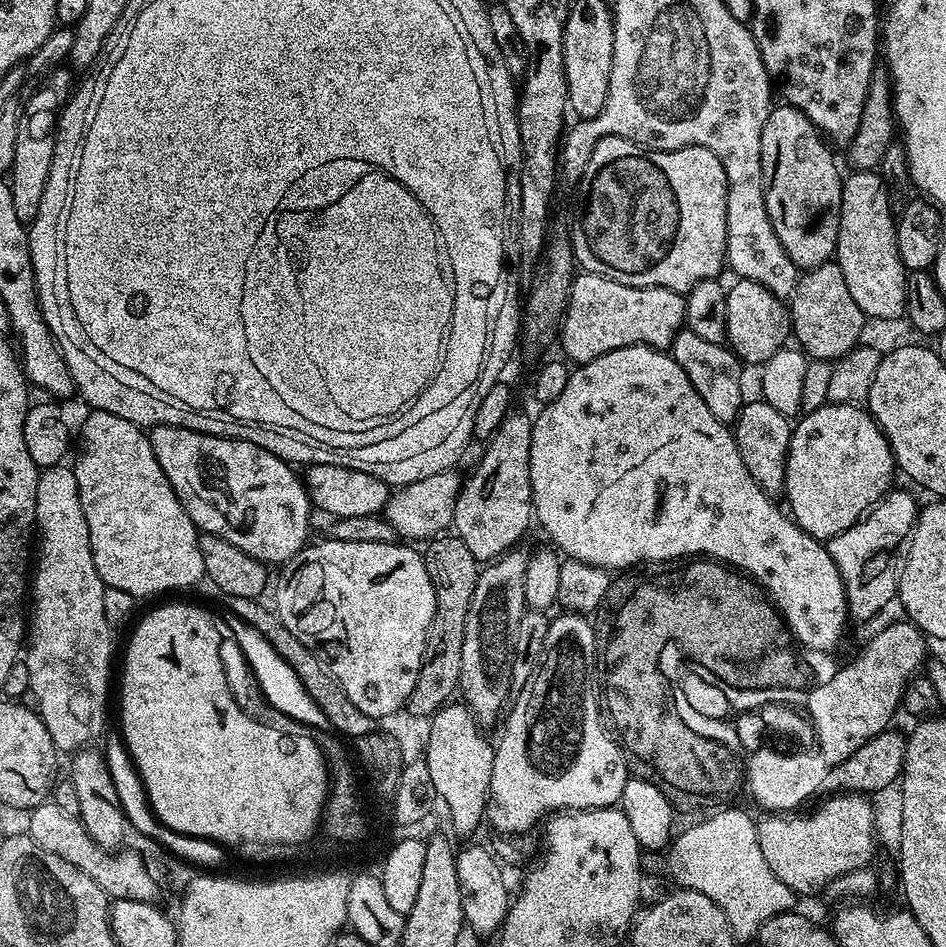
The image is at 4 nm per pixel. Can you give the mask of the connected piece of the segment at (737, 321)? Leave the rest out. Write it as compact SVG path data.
M737 279L735 283L733 288L727 289L727 343L745 365L763 366L776 351L789 343L792 336L792 317L789 305L758 282Z

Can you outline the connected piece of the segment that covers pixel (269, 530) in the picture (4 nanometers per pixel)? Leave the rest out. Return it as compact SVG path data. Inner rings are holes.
M158 424L148 432L148 441L154 450L154 458L158 458L158 466L162 466L162 474L166 474L178 502L182 502L186 514L194 521L201 533L209 532L218 538L226 538L226 542L234 542L234 546L238 546L238 550L246 550L246 554L250 554L250 558L260 560L266 566L273 566L272 564L276 564L275 566L284 565L287 560L294 558L294 554L301 552L310 540L308 527L312 524L314 509L312 500L308 497L305 481L301 477L300 480L296 477L295 470L282 457L275 456L270 449L263 448L262 445L255 444L252 440L231 440L228 436L212 435L211 431L199 432L182 426L174 426L173 424Z

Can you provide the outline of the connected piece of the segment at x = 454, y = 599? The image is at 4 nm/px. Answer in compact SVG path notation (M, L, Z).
M441 534L427 541L423 549L426 574L430 574L430 582L434 586L434 618L430 618L430 630L424 647L424 661L418 670L418 682L414 682L414 690L410 690L406 710L410 714L431 718L439 708L449 703L452 695L457 695L460 687L460 675L462 674L462 638L466 638L466 614L470 614L470 602L474 598L474 586L478 586L478 578L482 567L481 561L470 554L466 542L462 542L455 534Z

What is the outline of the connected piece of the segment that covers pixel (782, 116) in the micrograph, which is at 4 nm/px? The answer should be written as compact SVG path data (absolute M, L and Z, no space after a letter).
M784 102L773 107L766 118L766 126L762 126L762 142L760 143L760 161L764 171L764 201L766 214L770 218L770 226L774 226L774 234L778 234L778 242L790 254L797 269L807 270L829 263L835 257L838 230L840 229L840 186L842 172L836 169L836 160L827 148L825 137L820 129L814 127L810 118L802 114L791 104Z

